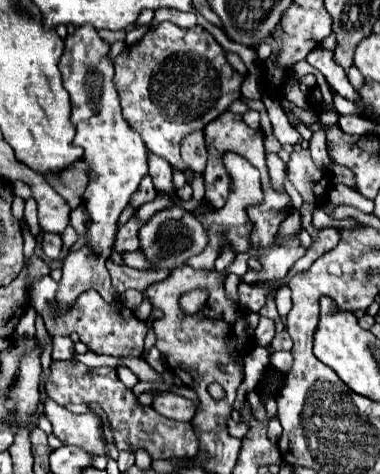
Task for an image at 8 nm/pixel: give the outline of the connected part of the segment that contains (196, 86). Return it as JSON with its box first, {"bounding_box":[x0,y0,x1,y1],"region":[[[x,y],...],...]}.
{"bounding_box":[113,22,245,170],"region":[[[171,22],[159,24],[137,44],[127,46],[113,66],[113,82],[119,92],[123,118],[153,154],[179,170],[185,168],[179,156],[181,140],[195,130],[203,130],[239,100],[245,80],[245,76],[231,68],[223,48],[203,26],[179,28]]]}

